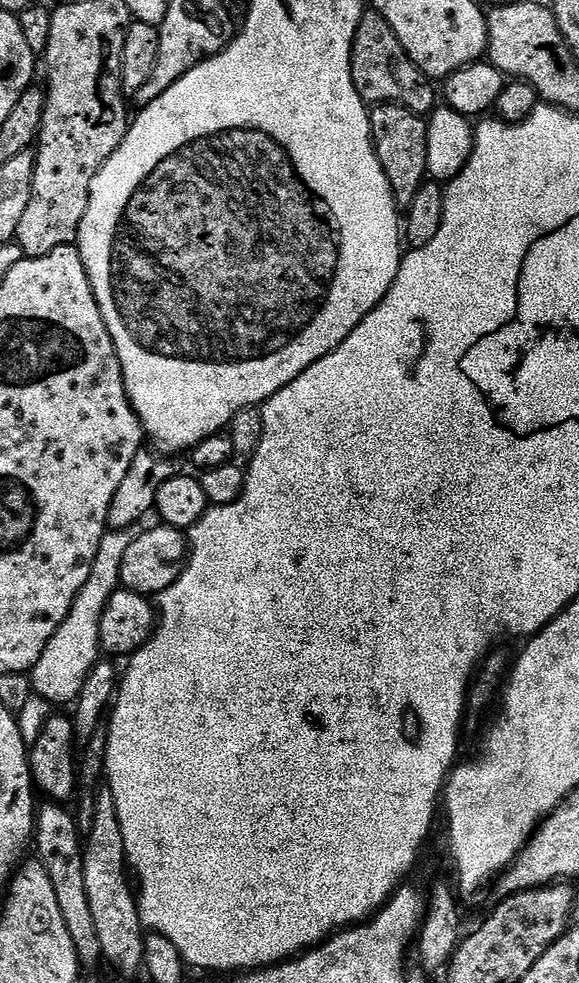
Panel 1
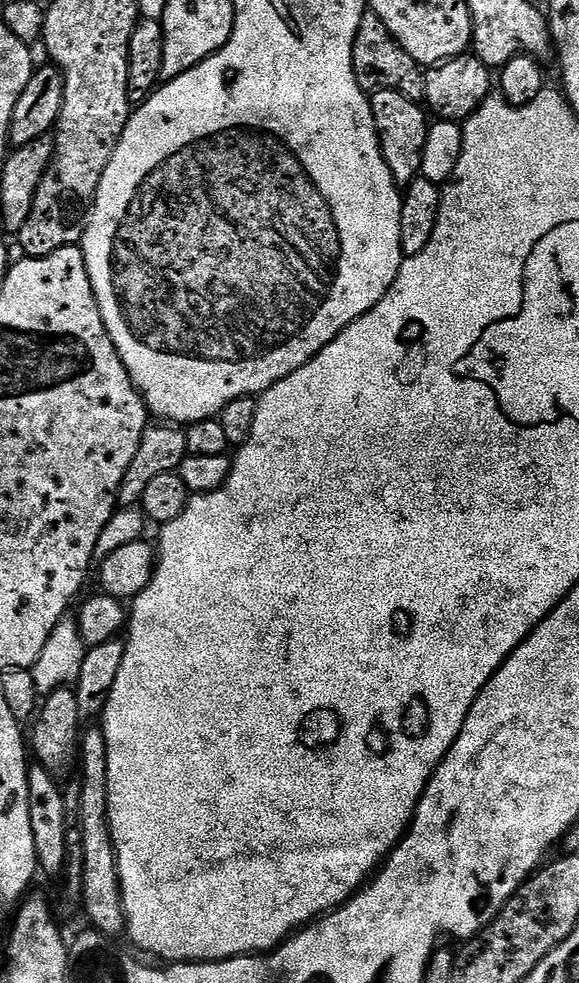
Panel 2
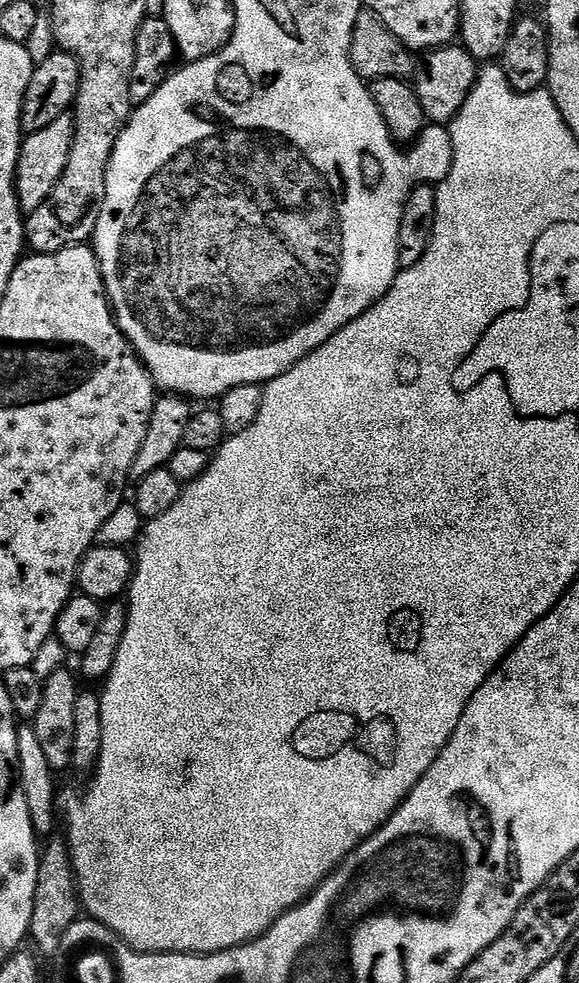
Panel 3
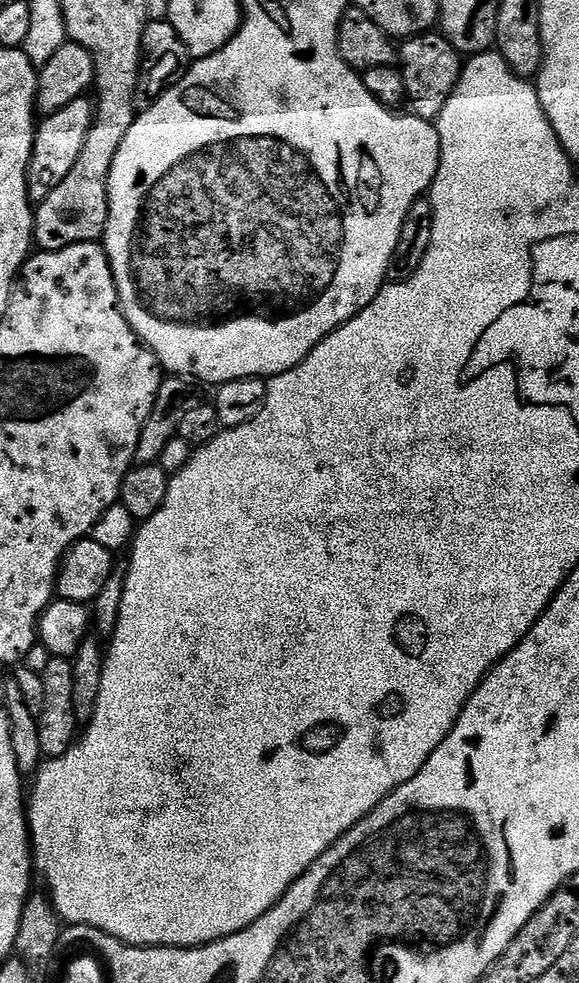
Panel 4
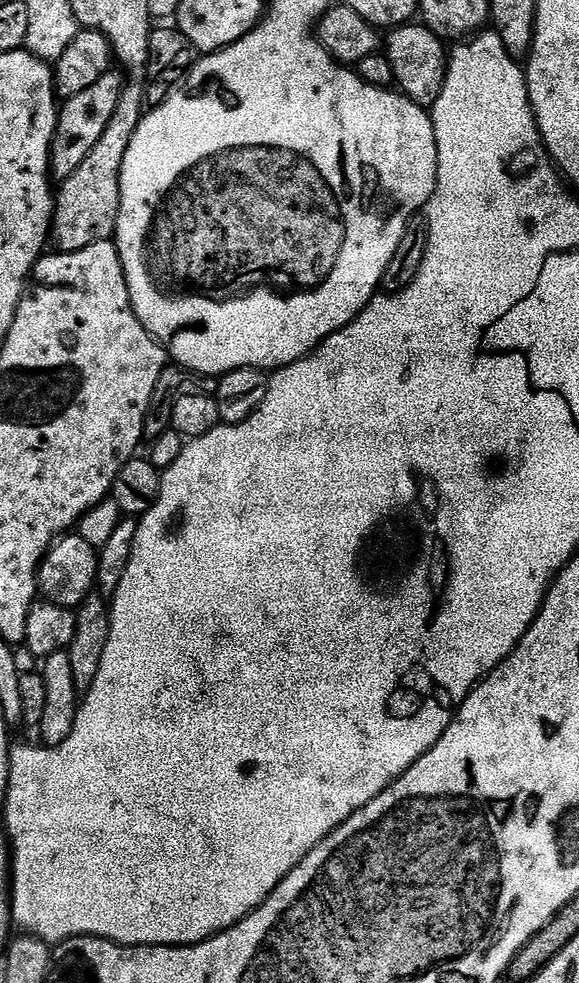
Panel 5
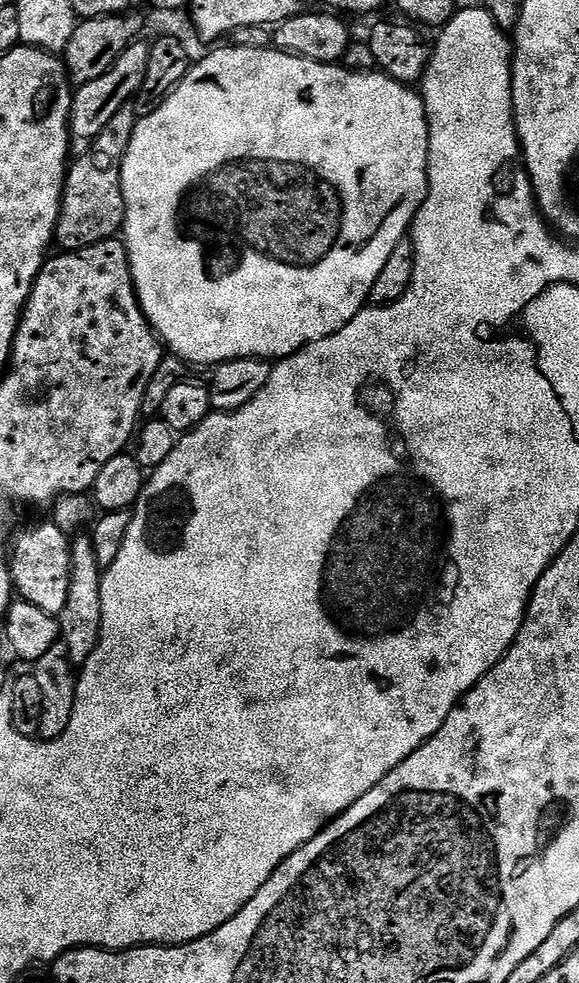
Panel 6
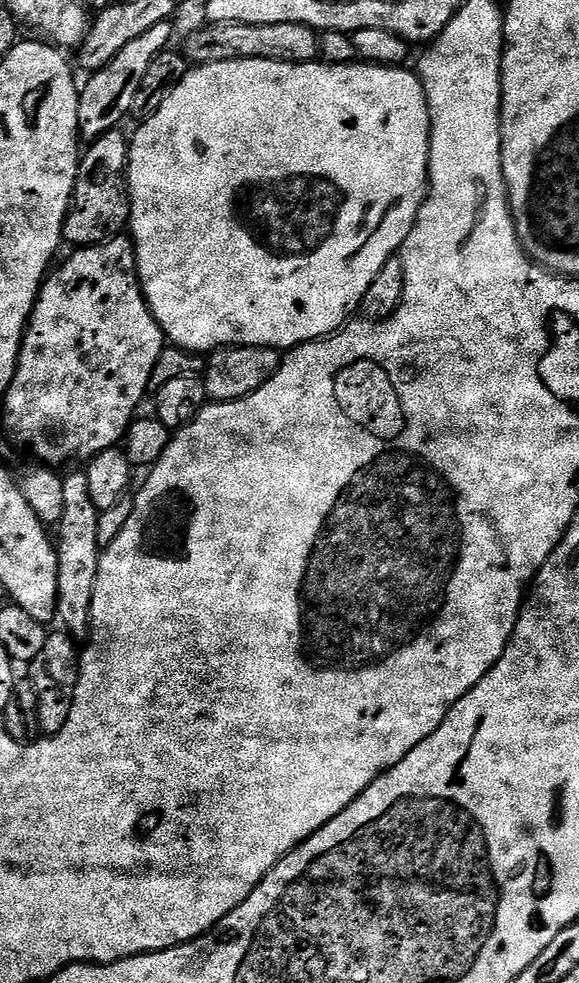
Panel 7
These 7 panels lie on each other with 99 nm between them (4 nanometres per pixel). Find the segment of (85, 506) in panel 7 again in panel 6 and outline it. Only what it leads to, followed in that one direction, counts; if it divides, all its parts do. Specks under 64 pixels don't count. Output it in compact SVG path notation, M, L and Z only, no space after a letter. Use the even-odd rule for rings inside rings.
M77 535L71 541L71 546L70 598L66 598L66 606L62 606L58 617L60 621L60 640L68 647L69 662L73 666L83 666L90 658L90 654L94 654L94 650L100 641L100 631L102 630L102 578L104 573L98 564L91 535Z

